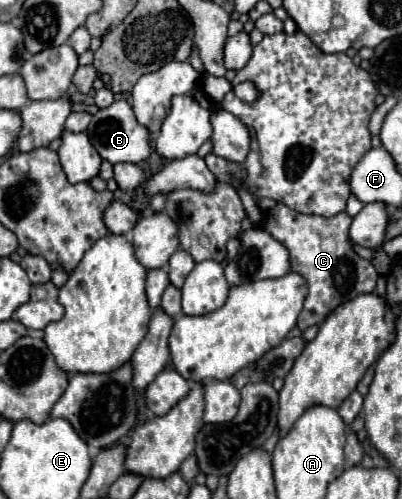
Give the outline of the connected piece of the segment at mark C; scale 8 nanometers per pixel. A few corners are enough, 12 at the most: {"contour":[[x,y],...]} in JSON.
{"contour":[[277,203],[265,229],[307,281],[297,327],[373,293],[377,271],[351,249],[351,217]]}

